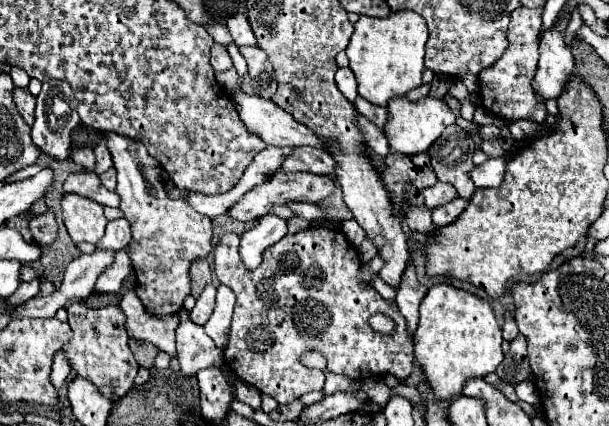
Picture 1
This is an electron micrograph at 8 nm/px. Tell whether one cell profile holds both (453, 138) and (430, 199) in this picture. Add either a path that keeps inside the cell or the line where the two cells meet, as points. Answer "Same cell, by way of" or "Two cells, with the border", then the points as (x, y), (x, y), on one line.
Two cells, with the border (438, 181), (453, 185), (454, 189), (457, 189), (458, 197)

